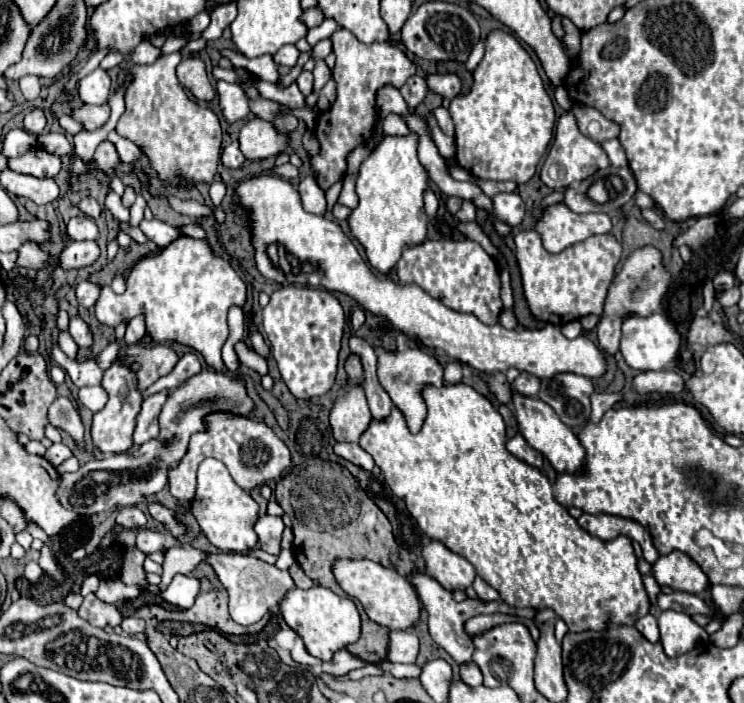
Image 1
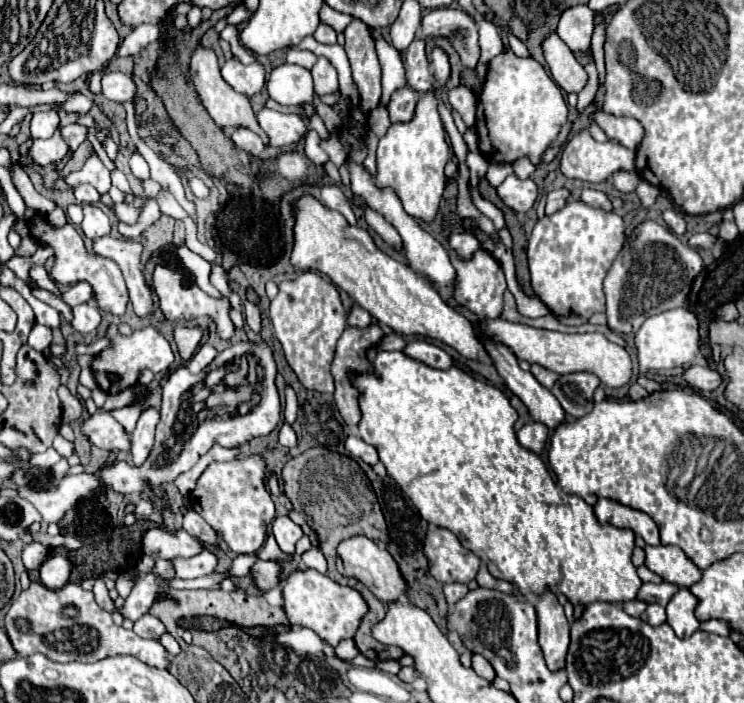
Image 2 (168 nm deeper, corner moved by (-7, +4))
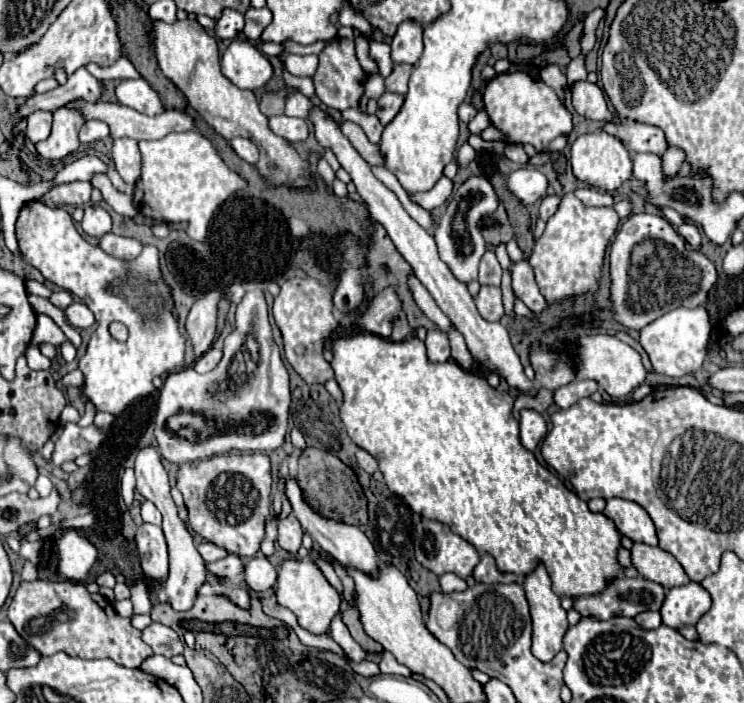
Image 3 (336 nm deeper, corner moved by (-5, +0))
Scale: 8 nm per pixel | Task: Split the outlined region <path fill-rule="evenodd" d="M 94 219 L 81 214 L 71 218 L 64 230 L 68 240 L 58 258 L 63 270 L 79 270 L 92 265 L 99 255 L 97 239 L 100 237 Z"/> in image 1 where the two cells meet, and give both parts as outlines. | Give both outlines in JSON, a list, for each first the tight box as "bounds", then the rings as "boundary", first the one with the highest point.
[{"bounds":[64,214,100,241],"boundary":[[[81,214],[71,218],[64,226],[64,230],[68,234],[69,241],[97,241],[100,237],[97,227],[93,218]]]},{"bounds":[58,241,99,270],"boundary":[[[67,241],[58,258],[63,270],[79,270],[92,265],[99,255],[97,241]]]}]

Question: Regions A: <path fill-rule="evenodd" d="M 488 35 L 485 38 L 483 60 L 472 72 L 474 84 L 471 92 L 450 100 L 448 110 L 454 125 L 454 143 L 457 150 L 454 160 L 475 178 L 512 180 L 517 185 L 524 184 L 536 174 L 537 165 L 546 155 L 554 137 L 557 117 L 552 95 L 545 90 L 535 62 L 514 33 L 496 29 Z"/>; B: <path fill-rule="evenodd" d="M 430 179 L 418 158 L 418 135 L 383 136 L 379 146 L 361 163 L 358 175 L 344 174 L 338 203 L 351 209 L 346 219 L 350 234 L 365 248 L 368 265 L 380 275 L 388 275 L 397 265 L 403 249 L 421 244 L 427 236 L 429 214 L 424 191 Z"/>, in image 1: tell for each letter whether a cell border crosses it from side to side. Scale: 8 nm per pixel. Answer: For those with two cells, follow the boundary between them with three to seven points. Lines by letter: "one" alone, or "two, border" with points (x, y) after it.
A: one
B: two, border (356, 175), (355, 193), (357, 202), (356, 206), (351, 209)

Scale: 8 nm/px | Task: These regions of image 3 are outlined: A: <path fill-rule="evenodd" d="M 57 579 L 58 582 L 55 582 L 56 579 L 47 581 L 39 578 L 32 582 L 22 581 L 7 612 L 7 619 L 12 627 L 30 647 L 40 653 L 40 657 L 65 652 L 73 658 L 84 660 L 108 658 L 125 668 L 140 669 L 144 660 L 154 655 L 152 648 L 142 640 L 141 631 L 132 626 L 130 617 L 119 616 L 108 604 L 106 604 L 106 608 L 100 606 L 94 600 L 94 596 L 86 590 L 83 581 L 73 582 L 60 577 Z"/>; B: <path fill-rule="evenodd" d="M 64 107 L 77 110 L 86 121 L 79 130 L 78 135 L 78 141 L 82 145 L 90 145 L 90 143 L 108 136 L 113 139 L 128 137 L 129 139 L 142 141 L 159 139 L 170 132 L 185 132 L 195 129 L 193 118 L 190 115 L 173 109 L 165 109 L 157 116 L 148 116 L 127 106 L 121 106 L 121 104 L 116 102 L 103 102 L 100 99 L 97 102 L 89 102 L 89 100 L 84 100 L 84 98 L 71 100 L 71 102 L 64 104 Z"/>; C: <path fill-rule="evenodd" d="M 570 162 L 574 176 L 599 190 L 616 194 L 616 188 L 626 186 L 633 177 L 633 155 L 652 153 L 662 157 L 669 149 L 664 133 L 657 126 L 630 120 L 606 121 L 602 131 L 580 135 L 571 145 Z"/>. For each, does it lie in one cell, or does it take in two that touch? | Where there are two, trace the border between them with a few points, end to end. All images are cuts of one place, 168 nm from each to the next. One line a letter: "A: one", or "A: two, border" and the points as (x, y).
A: one
B: two, border (86, 121), (92, 118), (100, 119), (108, 127), (109, 135)
C: two, border (602, 131), (615, 136), (633, 154)

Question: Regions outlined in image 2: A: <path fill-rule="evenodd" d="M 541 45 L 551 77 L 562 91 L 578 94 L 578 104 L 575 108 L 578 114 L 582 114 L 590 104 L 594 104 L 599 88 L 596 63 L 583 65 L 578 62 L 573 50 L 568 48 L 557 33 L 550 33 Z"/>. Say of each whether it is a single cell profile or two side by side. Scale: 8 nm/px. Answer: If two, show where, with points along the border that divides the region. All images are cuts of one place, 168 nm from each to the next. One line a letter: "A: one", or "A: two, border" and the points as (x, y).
A: two, border (585, 65), (583, 69), (587, 73), (588, 79), (586, 85), (578, 94)

